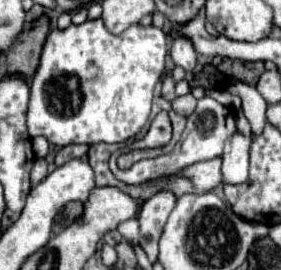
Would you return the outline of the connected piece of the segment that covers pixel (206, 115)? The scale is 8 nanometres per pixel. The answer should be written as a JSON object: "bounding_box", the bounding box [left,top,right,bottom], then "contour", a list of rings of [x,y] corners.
{"bounding_box":[110,97,236,185],"contour":[[[204,97],[198,101],[198,107],[196,111],[188,117],[188,123],[186,123],[186,129],[182,133],[182,139],[176,143],[174,151],[168,153],[168,155],[162,155],[162,157],[156,157],[156,159],[142,159],[138,161],[136,165],[132,165],[132,169],[128,171],[120,171],[118,165],[116,165],[116,157],[118,153],[114,153],[110,157],[110,171],[114,173],[114,177],[126,185],[142,185],[146,181],[152,181],[152,179],[160,179],[160,177],[170,177],[178,171],[182,171],[184,167],[190,167],[192,163],[200,163],[200,161],[210,161],[214,157],[220,157],[222,155],[222,149],[224,149],[224,141],[236,133],[236,119],[234,119],[234,113],[220,105],[218,101],[214,101],[212,97]]]}

